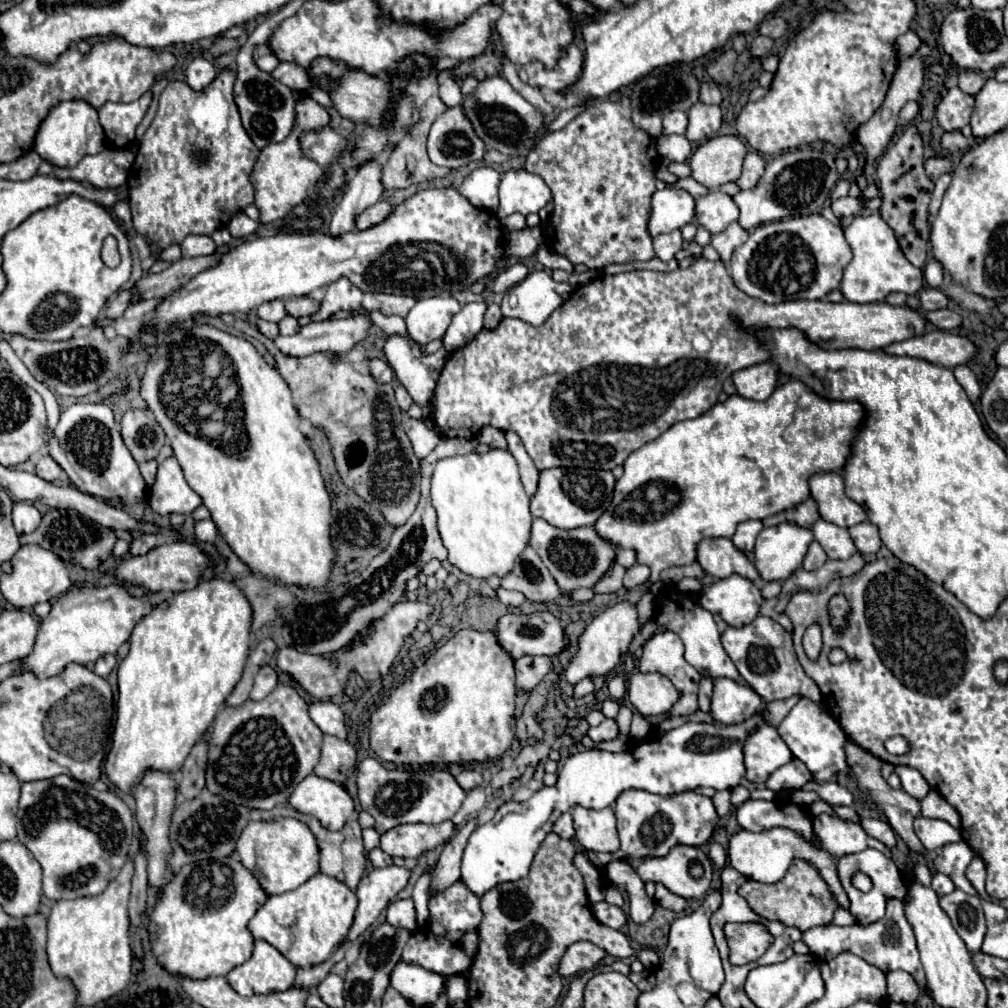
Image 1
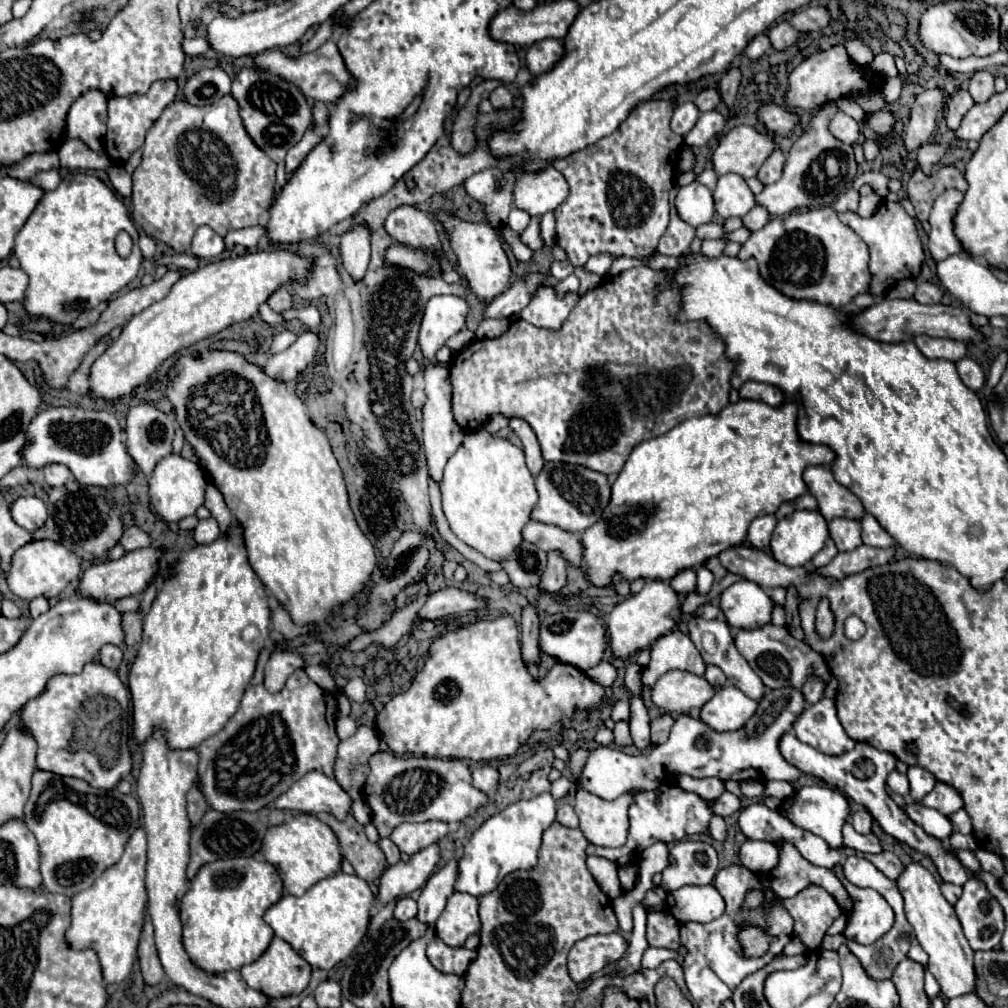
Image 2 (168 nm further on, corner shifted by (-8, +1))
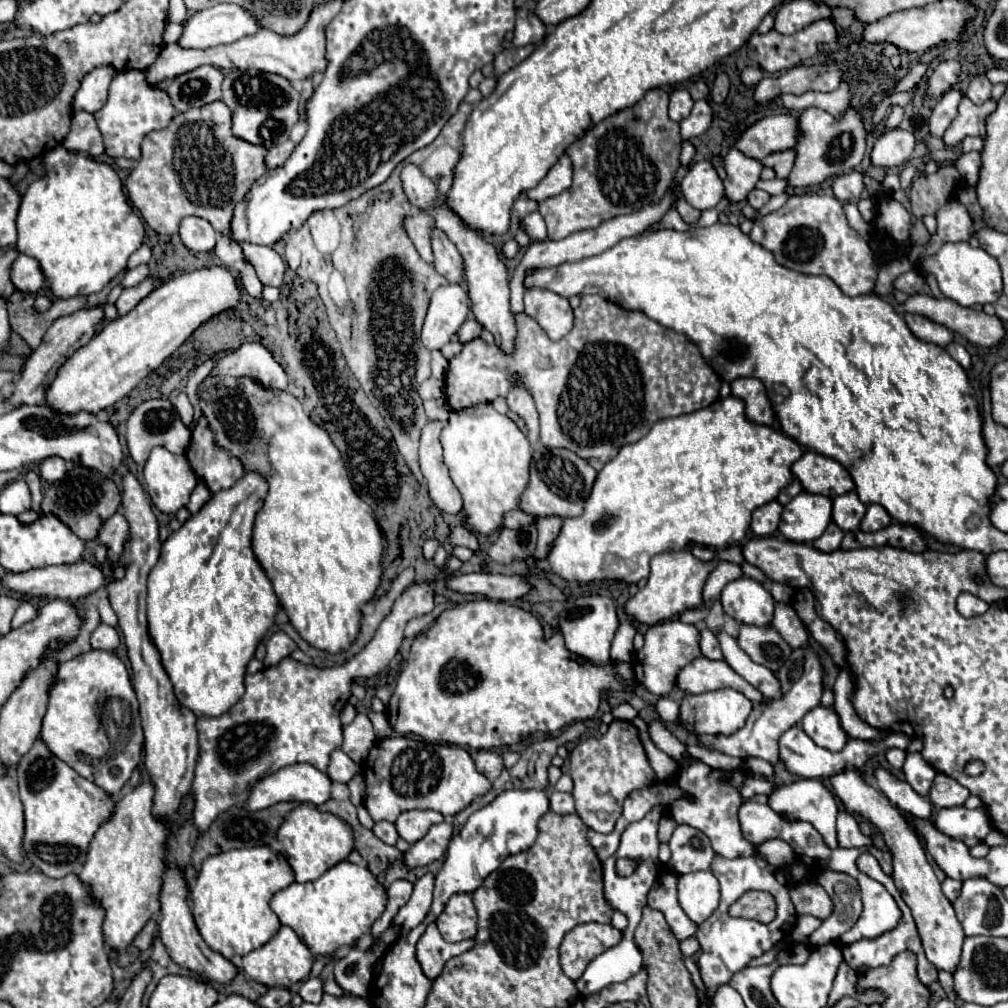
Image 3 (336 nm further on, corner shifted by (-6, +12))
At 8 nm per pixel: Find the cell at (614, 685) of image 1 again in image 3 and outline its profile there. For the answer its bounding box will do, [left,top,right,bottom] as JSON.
[570,720,656,834]

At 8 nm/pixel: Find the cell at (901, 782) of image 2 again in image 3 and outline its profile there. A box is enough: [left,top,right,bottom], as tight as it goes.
[886,748,906,772]

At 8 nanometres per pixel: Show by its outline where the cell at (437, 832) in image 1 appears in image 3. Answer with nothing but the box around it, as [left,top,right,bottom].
[396,810,444,844]

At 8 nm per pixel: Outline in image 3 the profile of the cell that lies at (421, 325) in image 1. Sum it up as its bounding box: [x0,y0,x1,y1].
[420,284,470,350]

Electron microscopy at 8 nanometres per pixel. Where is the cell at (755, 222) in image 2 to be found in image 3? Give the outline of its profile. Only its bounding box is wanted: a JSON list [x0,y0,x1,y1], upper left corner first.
[746,188,770,210]

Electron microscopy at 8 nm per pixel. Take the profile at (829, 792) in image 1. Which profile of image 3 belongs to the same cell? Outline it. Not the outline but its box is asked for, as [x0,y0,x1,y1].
[768,778,838,848]

